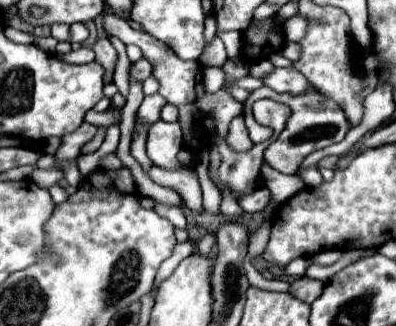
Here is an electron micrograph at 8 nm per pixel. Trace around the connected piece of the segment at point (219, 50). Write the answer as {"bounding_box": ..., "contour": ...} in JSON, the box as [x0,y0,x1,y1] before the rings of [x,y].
{"bounding_box":[202,40,226,66],"contour":[[[212,40],[212,44],[202,52],[202,60],[206,60],[206,64],[210,66],[222,66],[224,56],[226,56],[226,48],[222,40]]]}

